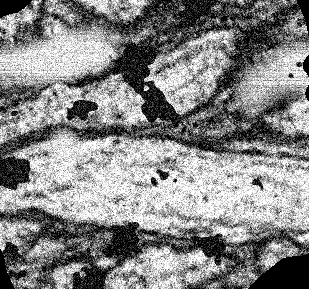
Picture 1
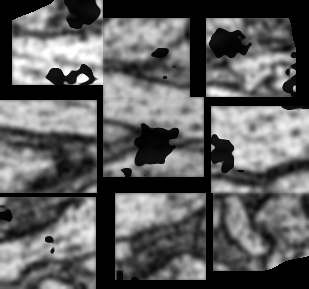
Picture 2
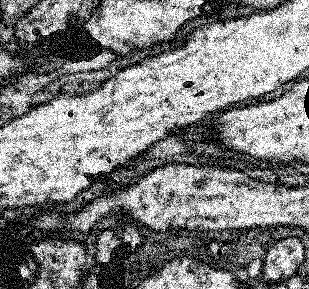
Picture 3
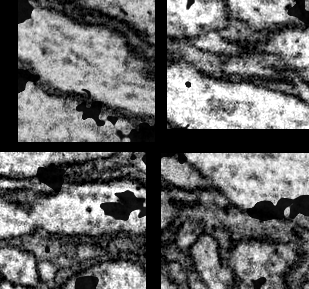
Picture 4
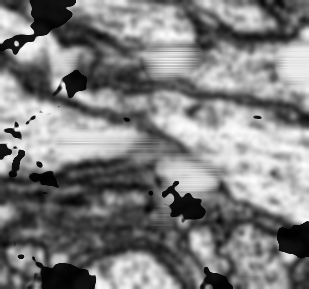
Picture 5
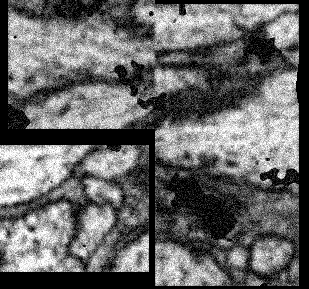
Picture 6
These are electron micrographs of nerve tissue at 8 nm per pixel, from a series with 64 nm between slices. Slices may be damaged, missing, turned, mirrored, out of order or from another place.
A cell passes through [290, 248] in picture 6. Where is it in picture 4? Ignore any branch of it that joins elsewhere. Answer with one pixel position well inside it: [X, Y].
[17, 267]

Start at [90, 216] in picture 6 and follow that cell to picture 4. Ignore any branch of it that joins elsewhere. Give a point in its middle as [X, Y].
[219, 279]

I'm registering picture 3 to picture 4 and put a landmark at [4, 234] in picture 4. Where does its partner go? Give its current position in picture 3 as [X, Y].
[295, 227]

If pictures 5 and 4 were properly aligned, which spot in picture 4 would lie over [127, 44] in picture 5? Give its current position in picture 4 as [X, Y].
[145, 41]

